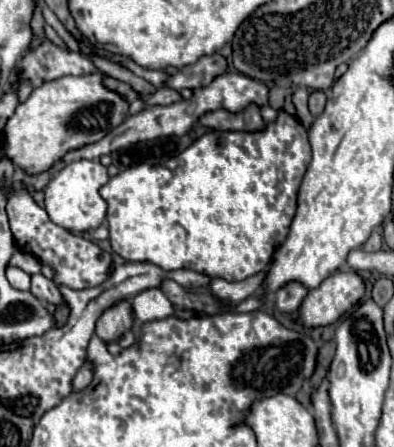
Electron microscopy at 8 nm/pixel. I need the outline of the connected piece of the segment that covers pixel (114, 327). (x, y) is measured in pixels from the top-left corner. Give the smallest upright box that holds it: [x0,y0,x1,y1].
[96,301,134,343]

